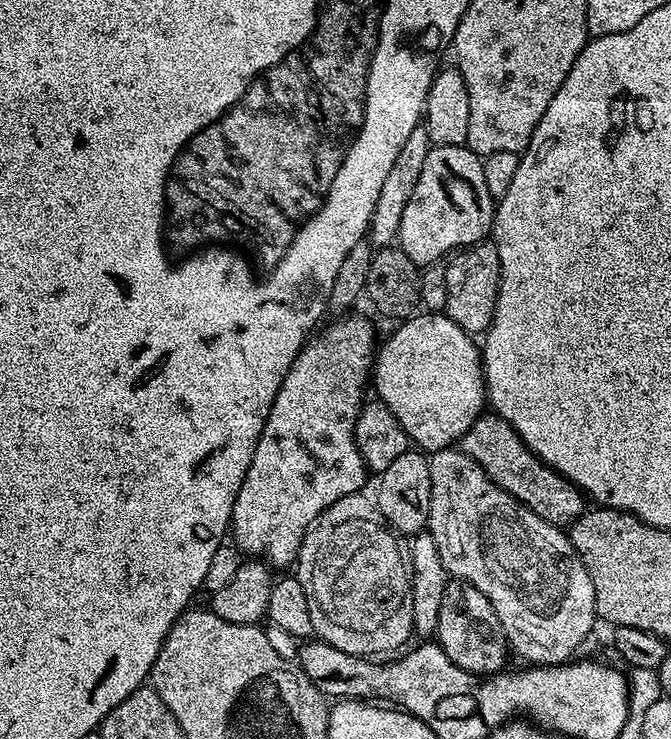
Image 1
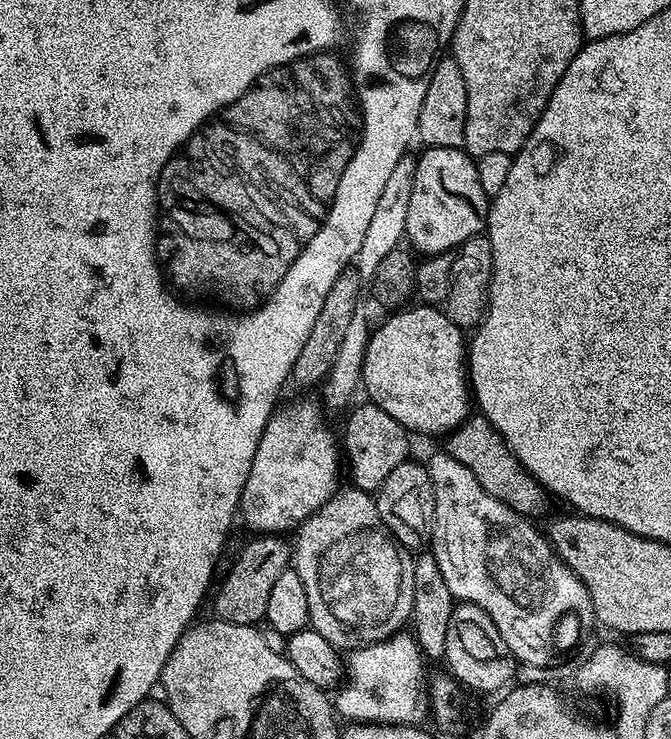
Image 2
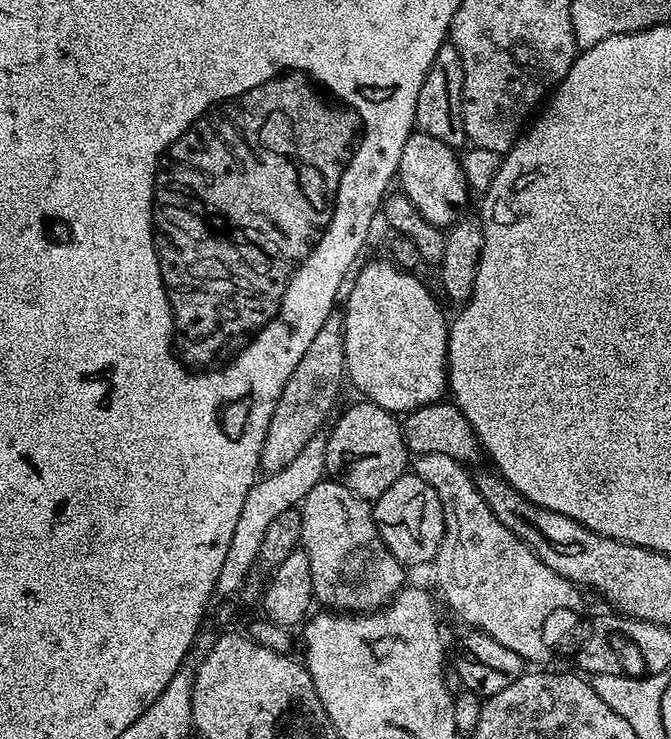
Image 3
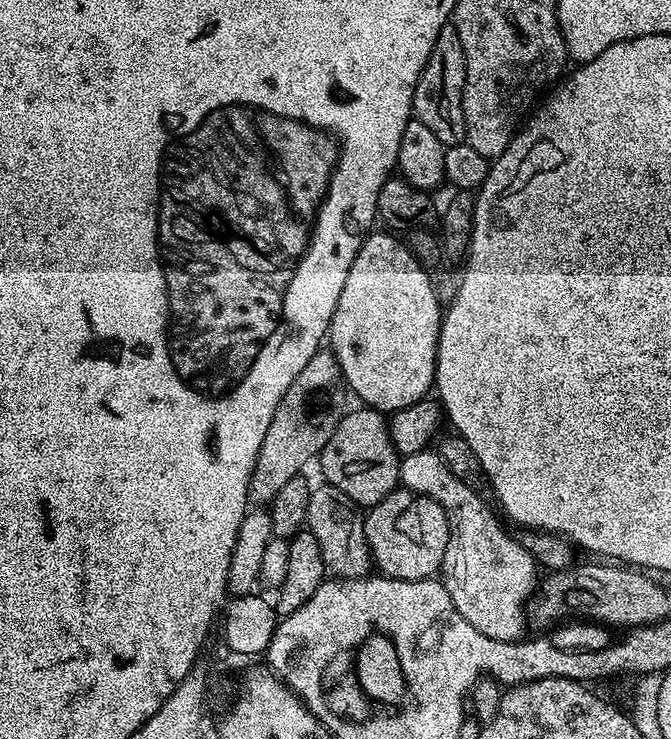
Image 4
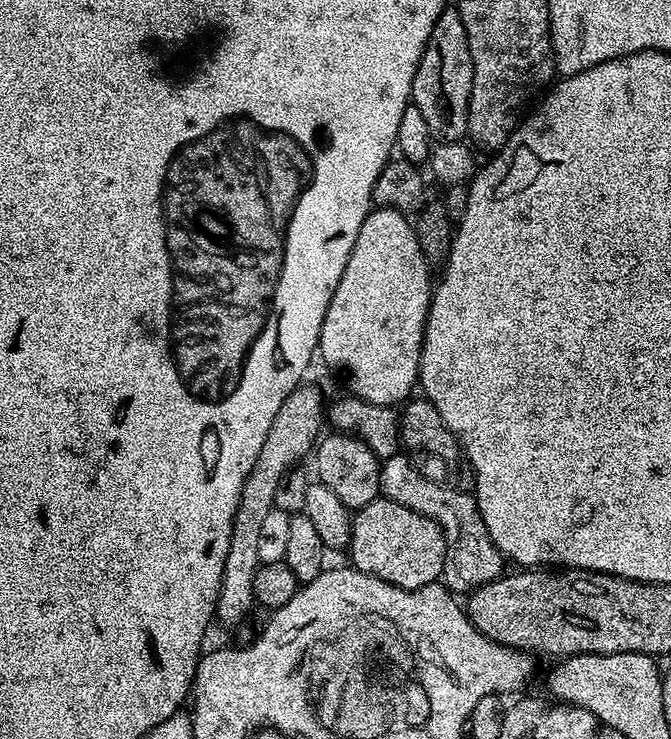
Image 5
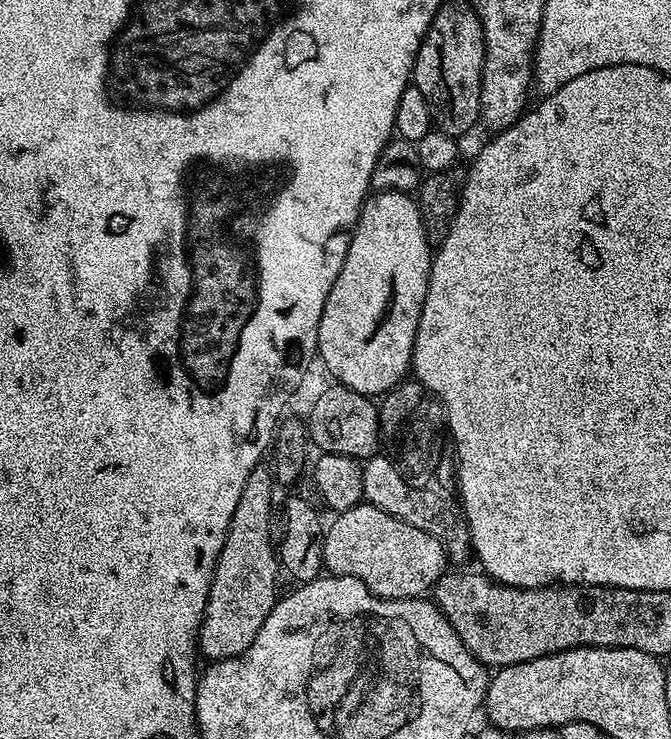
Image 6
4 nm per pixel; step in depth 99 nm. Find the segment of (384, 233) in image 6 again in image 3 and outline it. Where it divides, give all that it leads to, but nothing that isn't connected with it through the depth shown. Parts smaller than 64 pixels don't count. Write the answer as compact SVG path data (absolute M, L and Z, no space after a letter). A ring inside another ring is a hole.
M376 260L373 264L368 264L360 273L355 273L354 279L351 281L348 292L348 305L342 309L344 318L344 349L346 350L346 376L361 393L359 394L363 399L369 400L372 404L382 406L387 412L393 414L407 414L412 412L415 408L421 408L427 404L435 404L441 399L440 396L445 395L446 385L448 382L448 330L450 327L449 321L444 321L444 316L440 313L440 308L436 305L434 297L428 293L428 288L416 276L411 276L408 272L403 272L400 268L395 268L392 264L387 264L384 260Z

